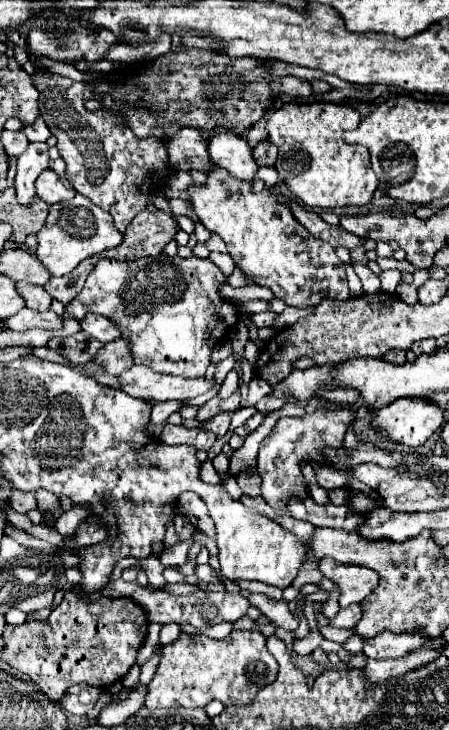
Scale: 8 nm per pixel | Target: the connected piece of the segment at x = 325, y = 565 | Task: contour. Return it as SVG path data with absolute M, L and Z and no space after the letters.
M321 560L319 570L325 578L339 586L339 606L345 608L355 602L363 602L369 592L377 586L377 574L361 566L341 566L333 560Z

